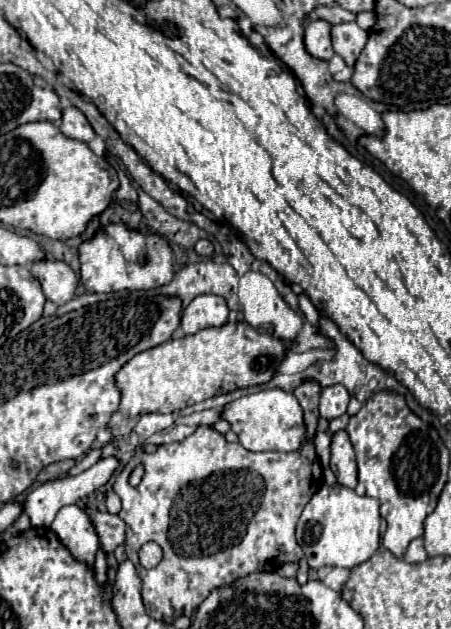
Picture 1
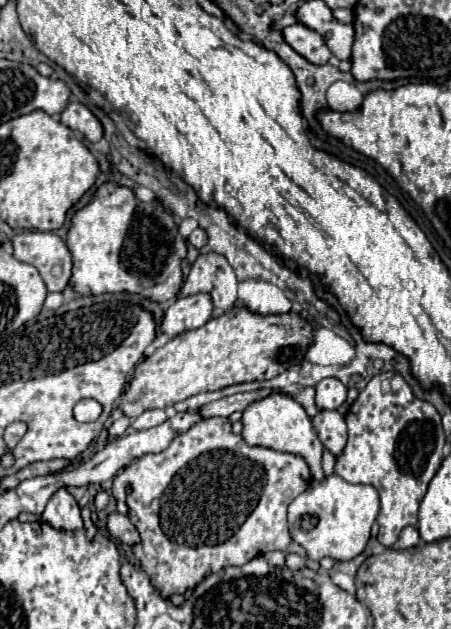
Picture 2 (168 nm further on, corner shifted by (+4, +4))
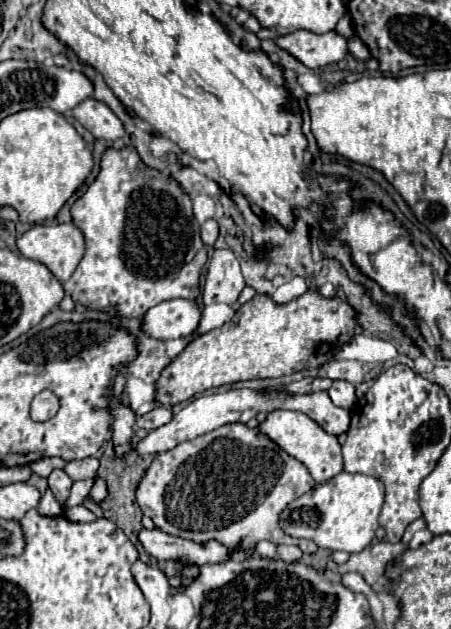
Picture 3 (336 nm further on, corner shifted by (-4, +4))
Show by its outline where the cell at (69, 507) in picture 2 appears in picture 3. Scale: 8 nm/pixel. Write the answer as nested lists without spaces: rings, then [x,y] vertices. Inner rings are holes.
[[[54,470],[54,472],[48,476],[48,484],[50,484],[50,490],[54,492],[54,498],[60,502],[62,508],[66,508],[66,500],[68,500],[68,496],[70,496],[72,480],[66,476],[64,470]]]

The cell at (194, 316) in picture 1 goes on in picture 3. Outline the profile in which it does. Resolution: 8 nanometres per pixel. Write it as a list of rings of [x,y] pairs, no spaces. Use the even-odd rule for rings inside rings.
[[[166,300],[144,314],[142,328],[152,338],[160,340],[192,336],[200,316],[200,306],[194,300]]]

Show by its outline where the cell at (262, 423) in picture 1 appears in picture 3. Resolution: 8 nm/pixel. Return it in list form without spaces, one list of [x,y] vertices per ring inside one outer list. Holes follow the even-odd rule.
[[[272,410],[266,414],[266,420],[260,422],[260,432],[266,434],[272,442],[276,442],[284,452],[300,460],[312,474],[312,478],[322,484],[336,474],[342,472],[342,456],[340,456],[340,444],[336,436],[326,434],[312,418],[308,418],[304,412],[296,410]]]

